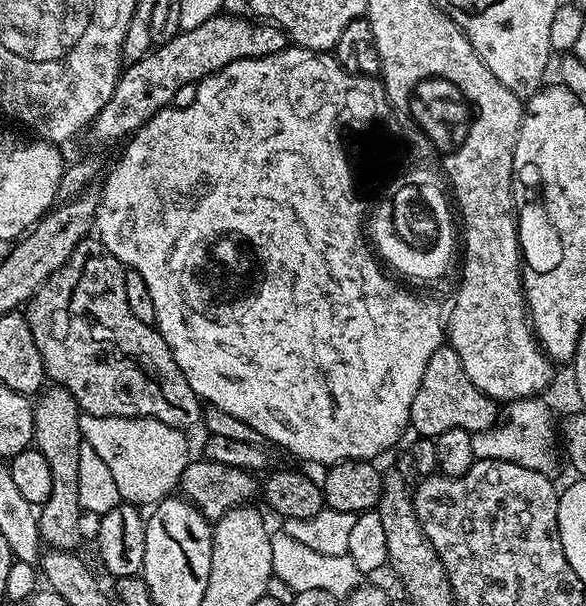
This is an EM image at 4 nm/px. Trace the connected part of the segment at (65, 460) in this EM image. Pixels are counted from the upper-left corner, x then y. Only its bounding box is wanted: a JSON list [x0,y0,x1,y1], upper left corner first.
[33,386,85,550]

